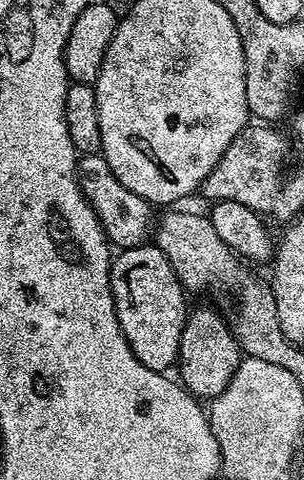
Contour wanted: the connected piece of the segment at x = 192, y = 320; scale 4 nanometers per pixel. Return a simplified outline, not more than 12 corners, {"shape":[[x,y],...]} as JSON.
{"shape":[[196,311],[183,320],[179,382],[213,400],[238,369],[231,330]]}

